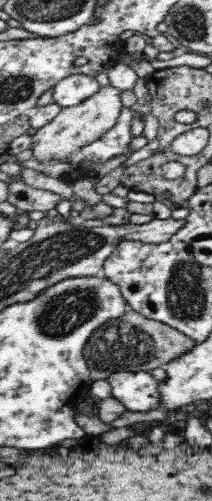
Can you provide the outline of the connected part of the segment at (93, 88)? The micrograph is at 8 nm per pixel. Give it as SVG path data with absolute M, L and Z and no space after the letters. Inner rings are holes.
M74 74L63 78L53 86L52 102L61 109L78 106L96 94L100 88L95 78L85 74Z

